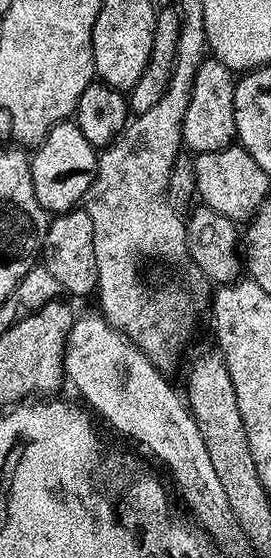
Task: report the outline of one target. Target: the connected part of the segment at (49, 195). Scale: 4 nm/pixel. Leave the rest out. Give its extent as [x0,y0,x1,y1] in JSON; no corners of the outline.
[29,121,98,212]

